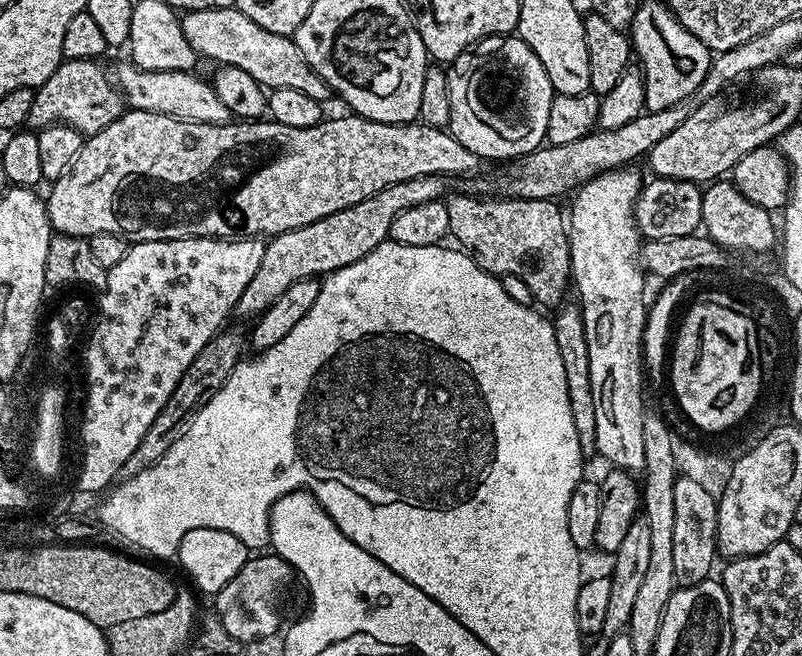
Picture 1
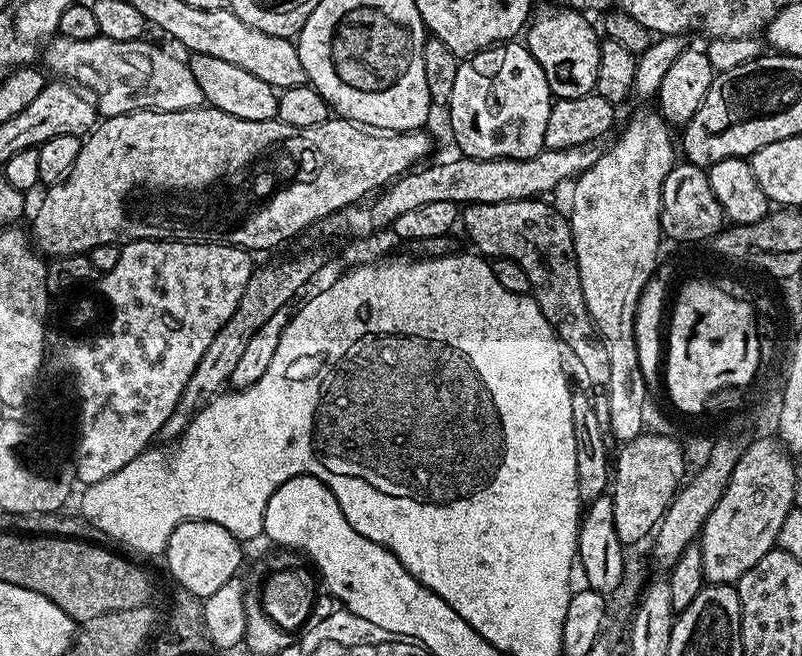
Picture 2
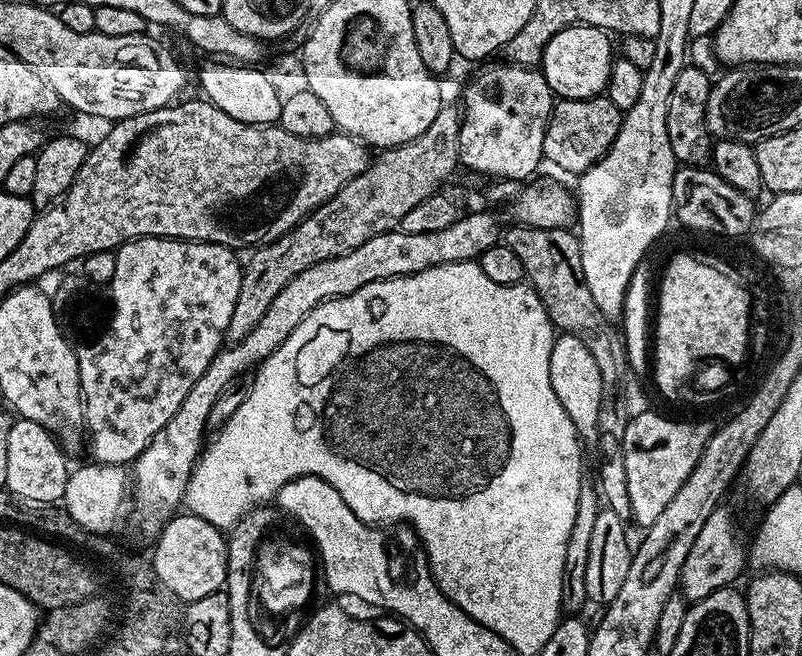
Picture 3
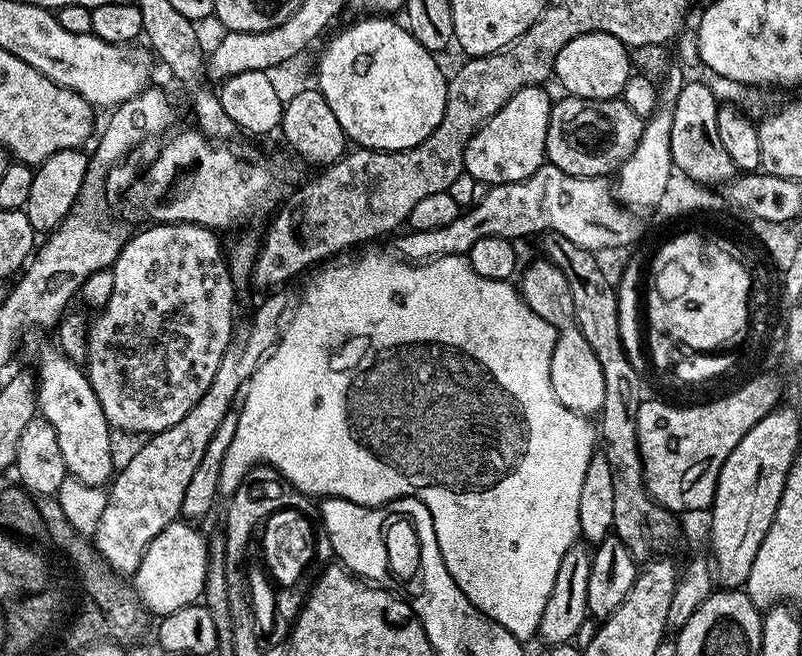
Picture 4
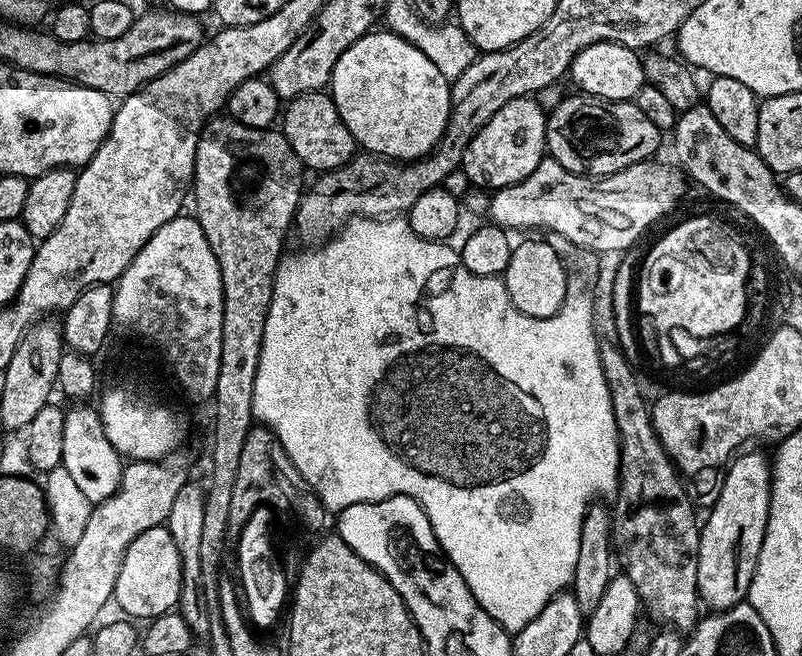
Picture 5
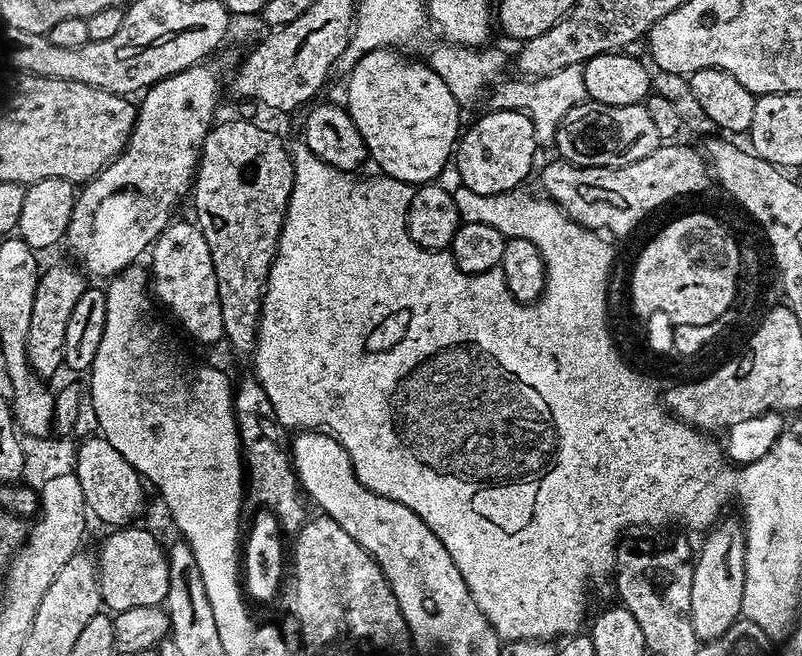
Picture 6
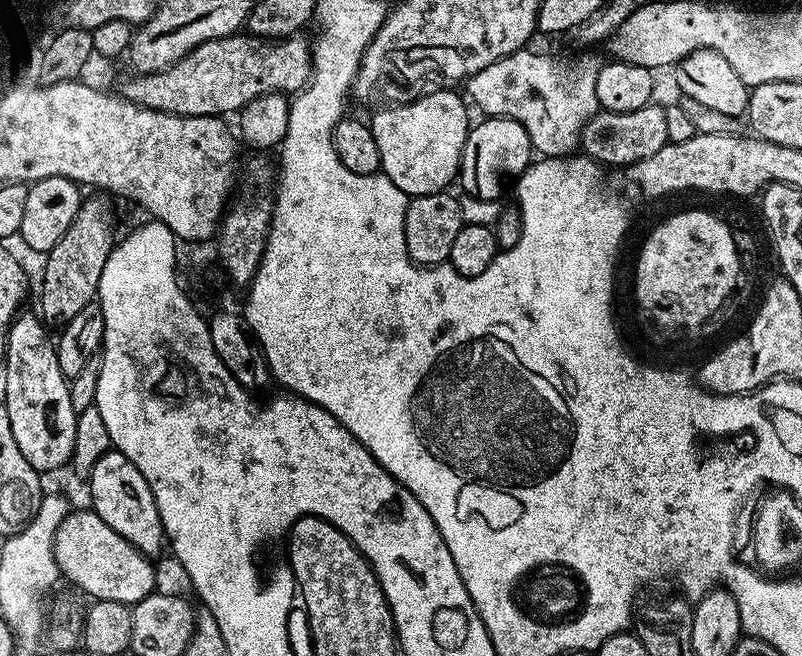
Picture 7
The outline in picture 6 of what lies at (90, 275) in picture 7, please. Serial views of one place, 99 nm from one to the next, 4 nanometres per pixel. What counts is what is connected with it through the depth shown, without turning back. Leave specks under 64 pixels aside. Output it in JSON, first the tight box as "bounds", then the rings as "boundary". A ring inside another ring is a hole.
{"bounds":[27,261,88,380],"boundary":[[[69,261],[54,264],[41,273],[35,288],[33,313],[30,314],[30,329],[27,334],[27,356],[37,376],[48,380],[64,362],[66,327],[70,322],[71,311],[88,287],[85,273]]]}

